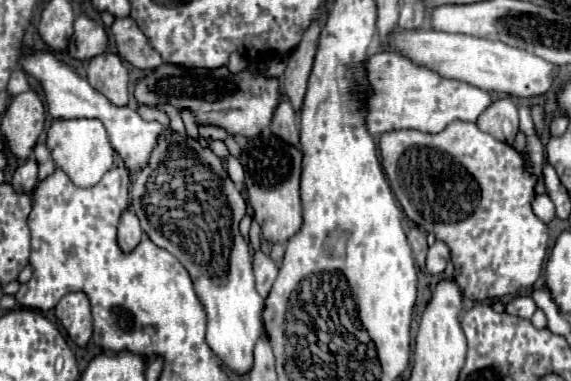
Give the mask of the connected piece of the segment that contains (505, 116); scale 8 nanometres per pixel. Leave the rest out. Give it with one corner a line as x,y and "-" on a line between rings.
509,96
497,98
491,102
491,106
477,118
479,130
495,136
497,140
503,140
507,144
513,144
515,134
519,130
519,116
517,106

